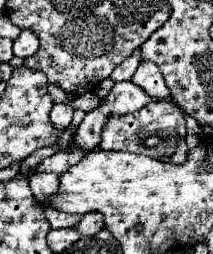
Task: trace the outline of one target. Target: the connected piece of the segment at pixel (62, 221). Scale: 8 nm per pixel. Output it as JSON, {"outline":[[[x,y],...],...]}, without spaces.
{"outline":[[[45,209],[47,221],[51,223],[53,229],[63,229],[63,227],[77,227],[81,221],[81,215],[69,215],[69,213],[59,213],[55,209]]]}

